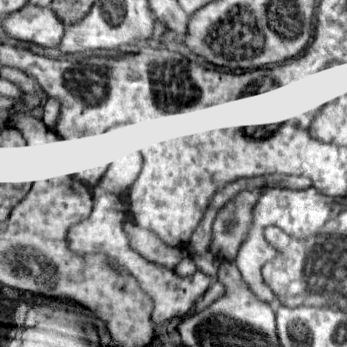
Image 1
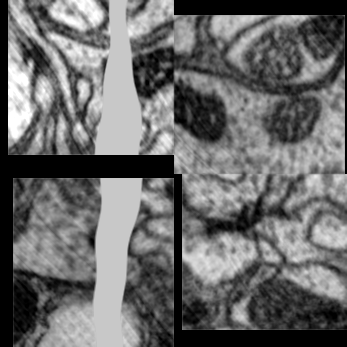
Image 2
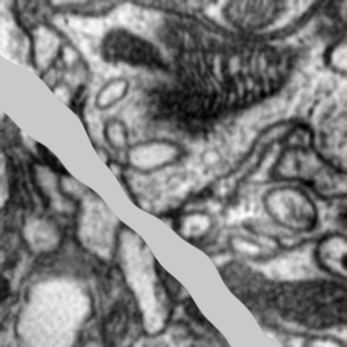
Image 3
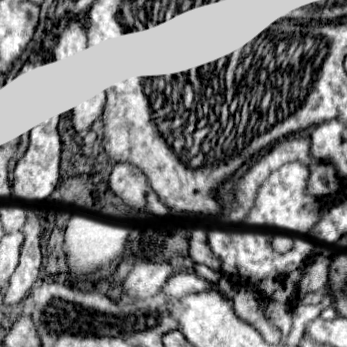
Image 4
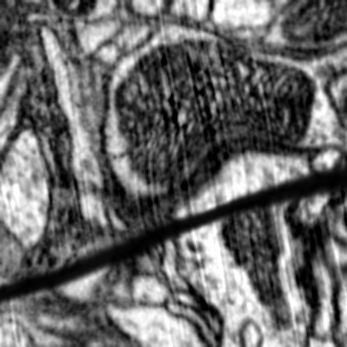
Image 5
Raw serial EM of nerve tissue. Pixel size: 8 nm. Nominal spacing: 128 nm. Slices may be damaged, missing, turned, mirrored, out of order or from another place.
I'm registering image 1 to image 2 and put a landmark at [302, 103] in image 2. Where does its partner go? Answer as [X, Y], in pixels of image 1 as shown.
[266, 76]

